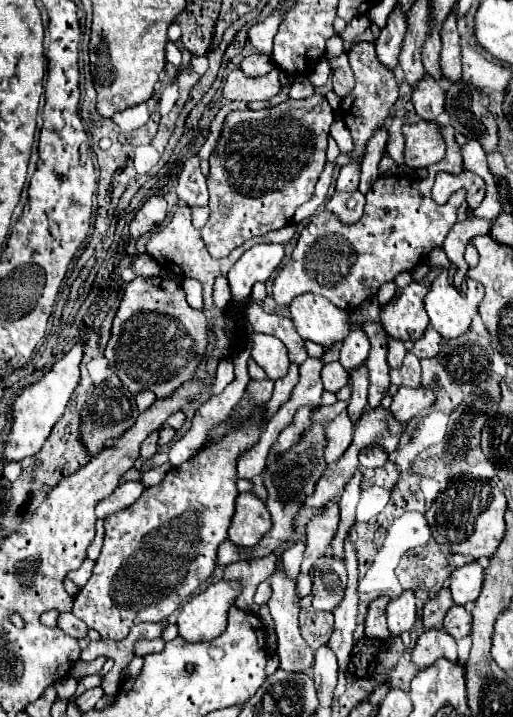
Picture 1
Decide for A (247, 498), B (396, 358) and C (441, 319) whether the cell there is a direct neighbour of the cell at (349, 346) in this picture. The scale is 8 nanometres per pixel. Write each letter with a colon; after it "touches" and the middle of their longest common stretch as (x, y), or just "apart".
A: apart
B: apart
C: apart

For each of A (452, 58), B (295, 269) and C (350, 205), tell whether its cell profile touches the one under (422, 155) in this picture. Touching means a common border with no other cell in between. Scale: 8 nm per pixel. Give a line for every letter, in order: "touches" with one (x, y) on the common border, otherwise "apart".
A: apart
B: touches (445, 148)
C: apart

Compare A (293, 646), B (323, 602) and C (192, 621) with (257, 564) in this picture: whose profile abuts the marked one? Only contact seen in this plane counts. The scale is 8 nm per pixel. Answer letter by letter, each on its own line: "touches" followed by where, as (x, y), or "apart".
A: touches (274, 569)
B: apart
C: touches (241, 587)

